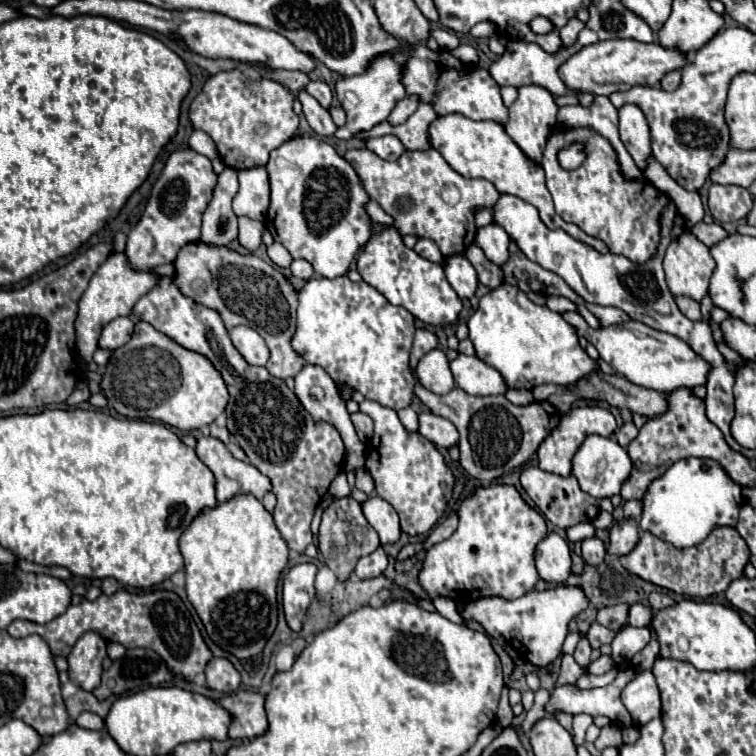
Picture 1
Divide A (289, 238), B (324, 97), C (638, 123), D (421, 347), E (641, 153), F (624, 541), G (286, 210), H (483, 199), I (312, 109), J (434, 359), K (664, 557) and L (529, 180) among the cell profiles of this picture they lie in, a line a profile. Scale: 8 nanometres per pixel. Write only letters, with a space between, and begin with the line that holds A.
A G
B
C E
D
F
H
I
J
K
L

